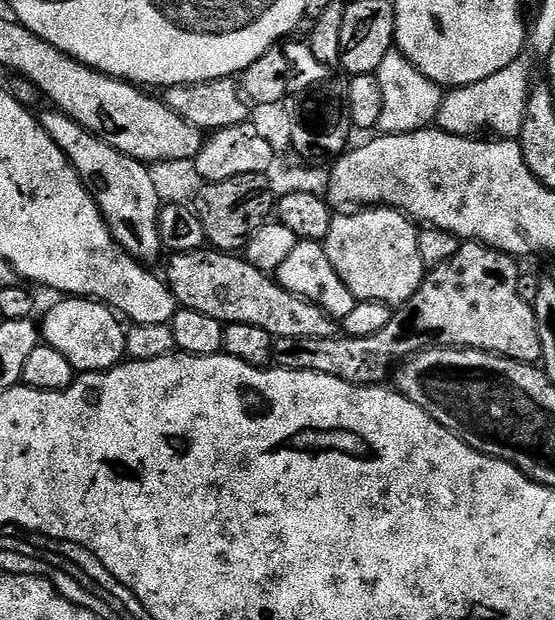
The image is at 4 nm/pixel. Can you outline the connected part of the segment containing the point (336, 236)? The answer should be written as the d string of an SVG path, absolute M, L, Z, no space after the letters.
M364 206L333 215L330 234L322 242L330 266L346 282L356 301L369 300L389 306L405 304L423 282L426 269L418 254L417 225L396 208Z

